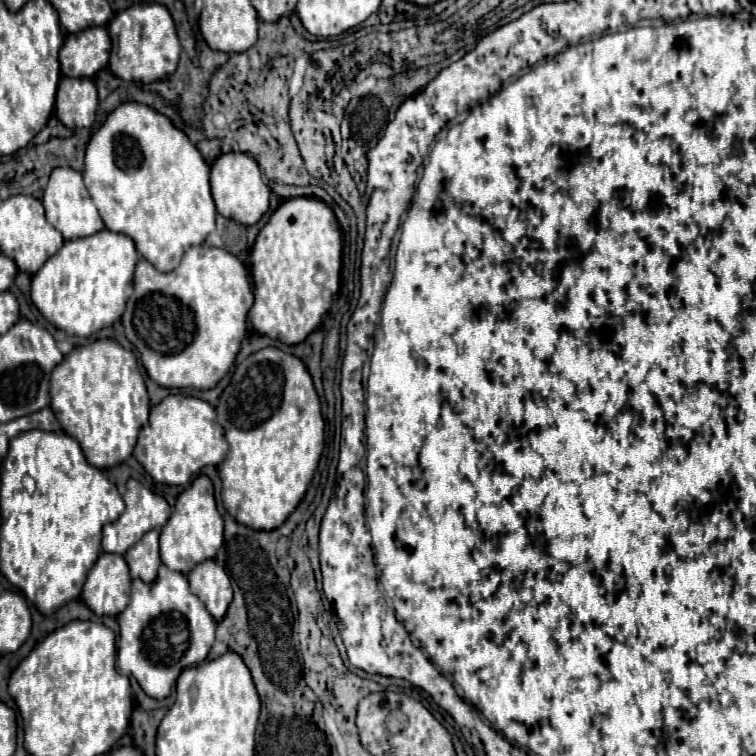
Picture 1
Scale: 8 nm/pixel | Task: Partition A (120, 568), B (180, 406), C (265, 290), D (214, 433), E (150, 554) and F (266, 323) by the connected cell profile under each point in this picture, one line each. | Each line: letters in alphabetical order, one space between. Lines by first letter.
A
B D
C F
E

